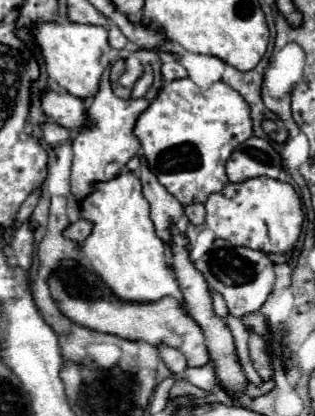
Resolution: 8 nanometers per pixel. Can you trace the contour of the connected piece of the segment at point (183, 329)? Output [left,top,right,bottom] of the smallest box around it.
[46,260,210,366]

